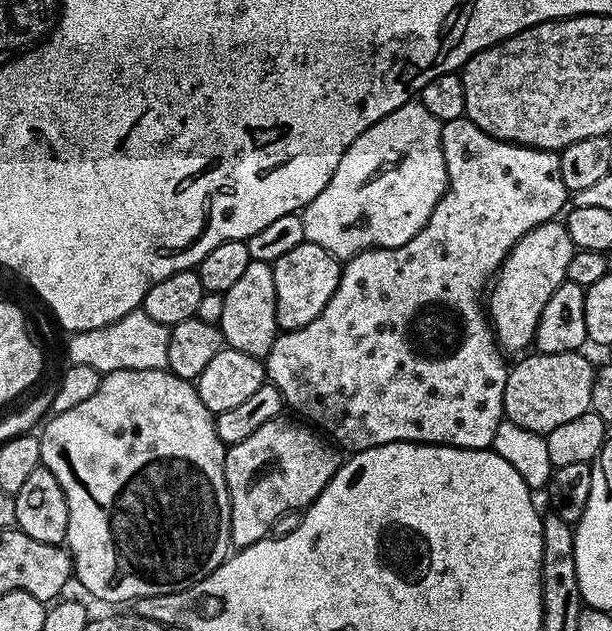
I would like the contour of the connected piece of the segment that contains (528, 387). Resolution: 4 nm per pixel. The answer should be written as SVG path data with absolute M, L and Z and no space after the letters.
M578 350L559 354L534 351L533 356L522 355L522 360L509 368L503 394L504 419L523 426L523 430L547 434L555 426L563 426L563 422L571 422L571 418L590 411L595 364L585 354Z

